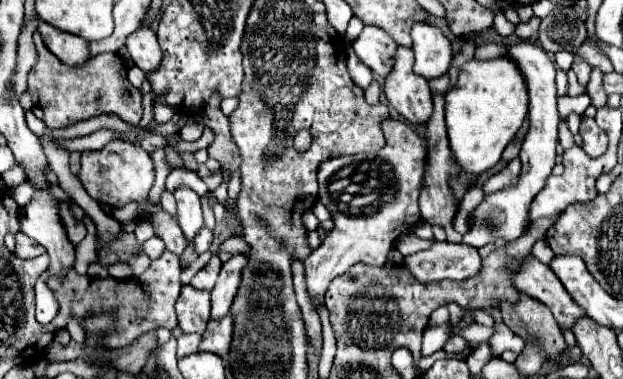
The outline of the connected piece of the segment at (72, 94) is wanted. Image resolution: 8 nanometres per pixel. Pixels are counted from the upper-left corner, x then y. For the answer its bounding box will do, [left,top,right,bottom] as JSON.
[29,31,143,129]

